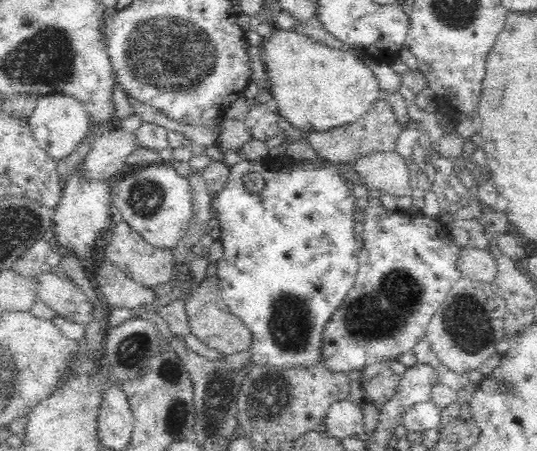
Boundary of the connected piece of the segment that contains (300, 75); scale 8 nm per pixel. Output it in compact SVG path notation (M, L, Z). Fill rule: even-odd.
M276 28L261 53L276 113L299 131L325 132L348 124L381 97L373 71L349 51L331 48L295 30Z

